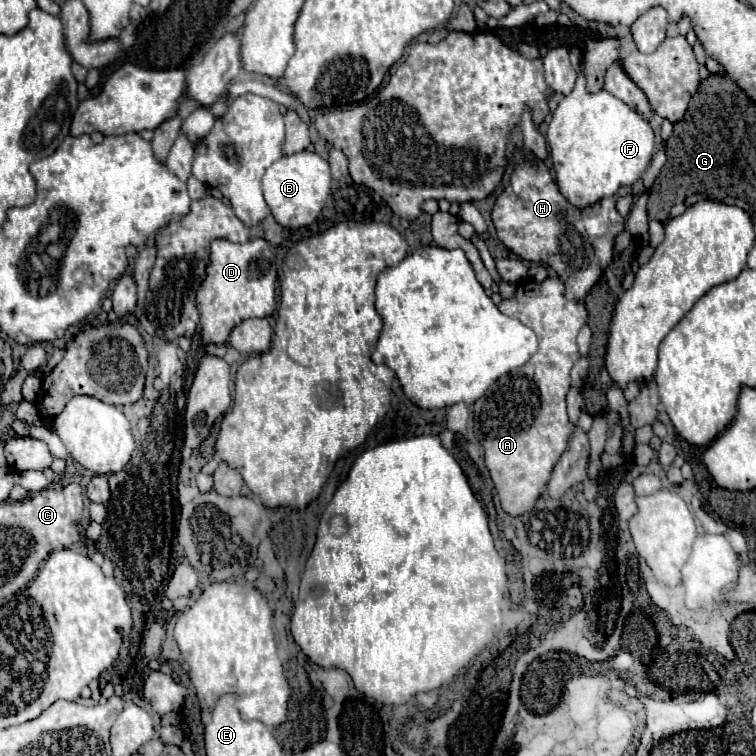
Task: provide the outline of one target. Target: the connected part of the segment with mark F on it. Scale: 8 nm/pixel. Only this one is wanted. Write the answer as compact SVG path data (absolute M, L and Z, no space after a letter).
M570 49L570 61L578 68L574 90L558 102L548 124L546 140L556 170L560 192L578 208L586 208L602 198L618 192L622 186L632 186L650 164L654 154L654 130L636 108L616 100L606 90L590 94L582 70L582 51Z

